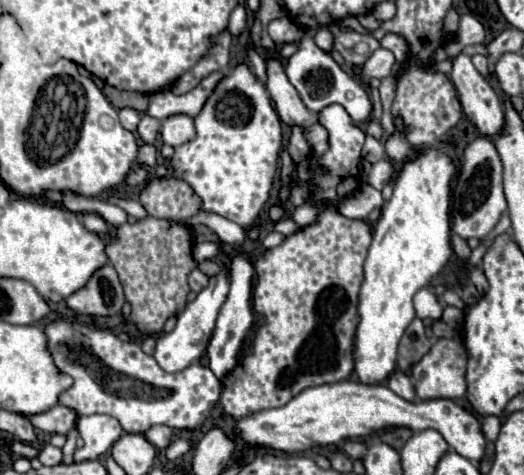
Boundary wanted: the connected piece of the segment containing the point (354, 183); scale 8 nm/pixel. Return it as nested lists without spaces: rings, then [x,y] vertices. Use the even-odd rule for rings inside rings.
[[[330,104],[318,112],[318,122],[328,130],[328,150],[324,154],[312,152],[312,158],[316,158],[314,166],[314,178],[312,178],[312,196],[306,204],[294,210],[292,220],[302,228],[308,224],[314,224],[318,220],[318,214],[328,208],[338,208],[340,200],[348,194],[354,194],[360,188],[360,176],[362,176],[362,146],[366,140],[364,130],[360,130],[348,112],[340,104]]]

